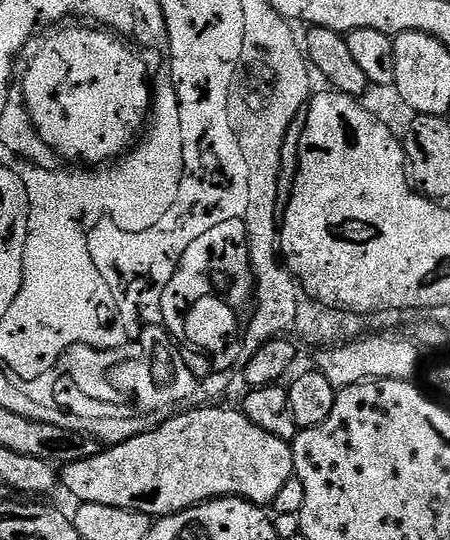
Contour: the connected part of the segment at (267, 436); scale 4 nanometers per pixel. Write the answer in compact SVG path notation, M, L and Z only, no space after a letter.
M217 406L210 410L193 409L173 415L162 426L156 426L146 434L137 434L134 438L110 445L102 449L99 456L62 465L60 485L66 486L77 497L78 503L111 504L111 508L143 512L154 519L190 510L192 506L210 502L213 498L246 498L262 508L272 504L283 484L295 476L292 445L279 440L279 436L271 436L271 432L263 432L263 428L255 428L240 409L220 410Z

